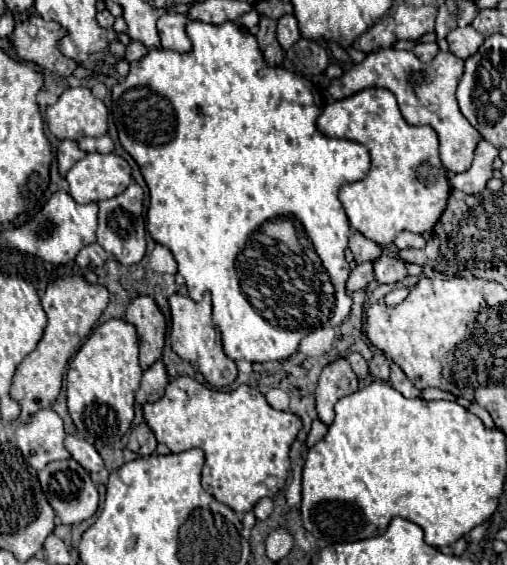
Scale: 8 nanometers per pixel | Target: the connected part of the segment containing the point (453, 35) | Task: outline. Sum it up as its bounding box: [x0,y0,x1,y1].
[446,25,484,59]

